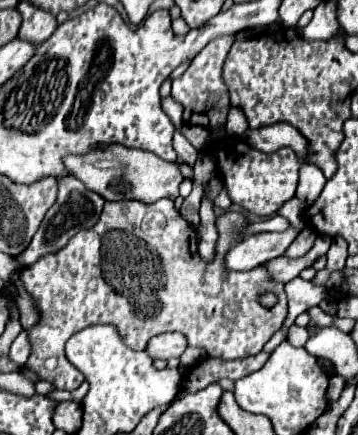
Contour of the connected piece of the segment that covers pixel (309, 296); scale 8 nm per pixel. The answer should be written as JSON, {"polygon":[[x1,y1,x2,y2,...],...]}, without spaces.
{"polygon":[[300,277,288,281,284,289,286,289,286,295,288,295,288,307,290,307,288,317,286,317,284,325,282,325,284,331,294,323,294,319,300,313,304,313,312,305,318,305,326,297,326,289,324,287,316,287,310,281,304,281]]}

